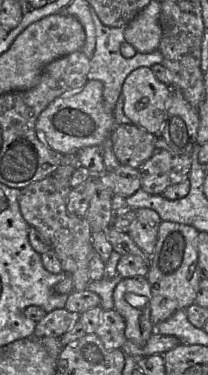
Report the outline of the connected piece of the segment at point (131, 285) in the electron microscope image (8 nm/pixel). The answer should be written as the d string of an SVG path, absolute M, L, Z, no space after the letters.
M146 277L122 278L114 289L114 308L125 320L125 337L145 346L153 333L150 286Z

